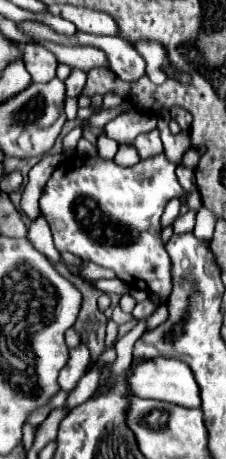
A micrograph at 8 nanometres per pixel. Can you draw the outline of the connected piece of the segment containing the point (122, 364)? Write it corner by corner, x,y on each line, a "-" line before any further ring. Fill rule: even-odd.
140,320
124,338
120,338
115,344
117,358
112,364
111,371
112,374
107,381
107,388
110,389
113,386
114,379
120,375
120,372
125,371
132,360
132,351
134,348
134,342
144,334
144,326
146,322

